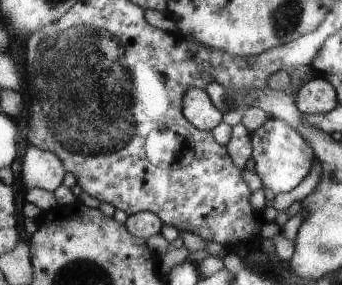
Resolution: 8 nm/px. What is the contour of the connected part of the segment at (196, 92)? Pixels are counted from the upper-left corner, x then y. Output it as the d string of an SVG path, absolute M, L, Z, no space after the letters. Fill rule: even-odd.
M190 88L183 99L183 112L192 125L203 131L212 131L222 123L224 112L212 101L205 89Z

